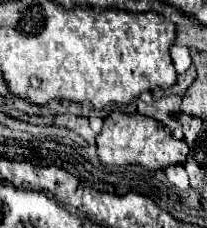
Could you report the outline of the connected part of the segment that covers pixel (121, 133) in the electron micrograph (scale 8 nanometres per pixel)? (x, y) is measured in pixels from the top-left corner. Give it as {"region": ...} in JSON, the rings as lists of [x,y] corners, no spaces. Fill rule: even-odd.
{"region":[[[121,111],[105,117],[103,131],[97,135],[97,153],[103,165],[143,165],[147,169],[163,169],[169,165],[185,163],[187,143],[173,139],[155,119],[147,115],[127,115]]]}

